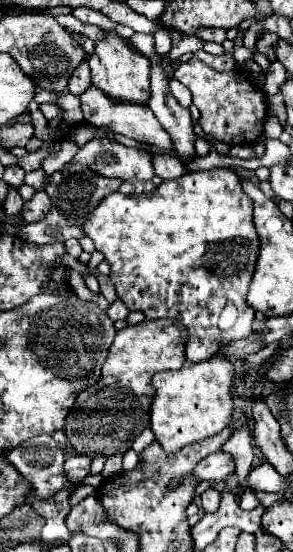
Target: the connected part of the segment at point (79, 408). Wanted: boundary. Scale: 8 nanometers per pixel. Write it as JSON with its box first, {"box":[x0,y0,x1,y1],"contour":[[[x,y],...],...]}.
{"box":[65,318,187,458],"contour":[[[169,318],[145,320],[119,330],[109,348],[101,378],[77,396],[75,406],[65,420],[65,434],[71,440],[75,452],[93,458],[127,452],[133,440],[149,426],[151,402],[155,398],[151,384],[153,374],[183,368],[187,360],[183,356],[185,346],[187,328]]]}

